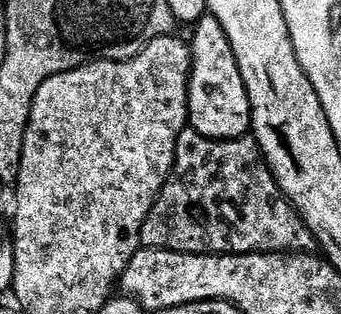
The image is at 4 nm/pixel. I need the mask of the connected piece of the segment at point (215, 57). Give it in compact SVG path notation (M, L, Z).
M214 42L212 48L202 46L204 56L190 56L190 80L202 80L202 90L190 90L188 126L199 138L211 142L236 142L251 133L250 101L236 64L230 42Z

